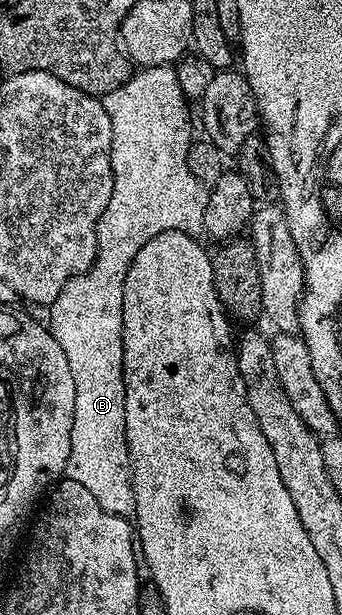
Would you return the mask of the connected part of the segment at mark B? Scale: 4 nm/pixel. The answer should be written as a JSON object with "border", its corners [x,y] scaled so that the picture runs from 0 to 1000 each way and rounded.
{"border":[[[444,106],[409,111],[404,115],[386,117],[380,128],[365,137],[330,148],[319,148],[295,163],[307,180],[319,187],[327,213],[330,317],[319,324],[319,337],[307,337],[307,343],[284,363],[289,405],[278,410],[278,426],[254,436],[254,442],[231,444],[213,454],[202,454],[202,460],[190,460],[178,480],[167,480],[167,486],[143,498],[143,509],[149,509],[143,533],[155,551],[167,551],[167,558],[178,558],[178,571],[190,571],[190,584],[202,590],[202,605],[213,610],[213,636],[219,637],[213,642],[213,707],[202,720],[193,780],[237,785],[237,792],[254,793],[272,803],[272,811],[284,811],[284,818],[295,818],[295,824],[307,831],[319,831],[345,841],[383,844],[395,839],[395,807],[383,790],[383,748],[377,746],[377,727],[371,725],[371,709],[365,707],[365,616],[360,615],[360,475],[365,473],[365,447],[377,441],[401,408],[412,408],[412,402],[424,402],[424,395],[436,395],[436,389],[447,389],[482,376],[529,376],[573,389],[596,384],[594,364],[599,363],[611,307],[608,302],[588,299],[576,291],[564,291],[564,278],[553,278],[547,254],[564,228],[558,184],[547,179],[553,161],[529,148],[523,114],[512,106]]]}

